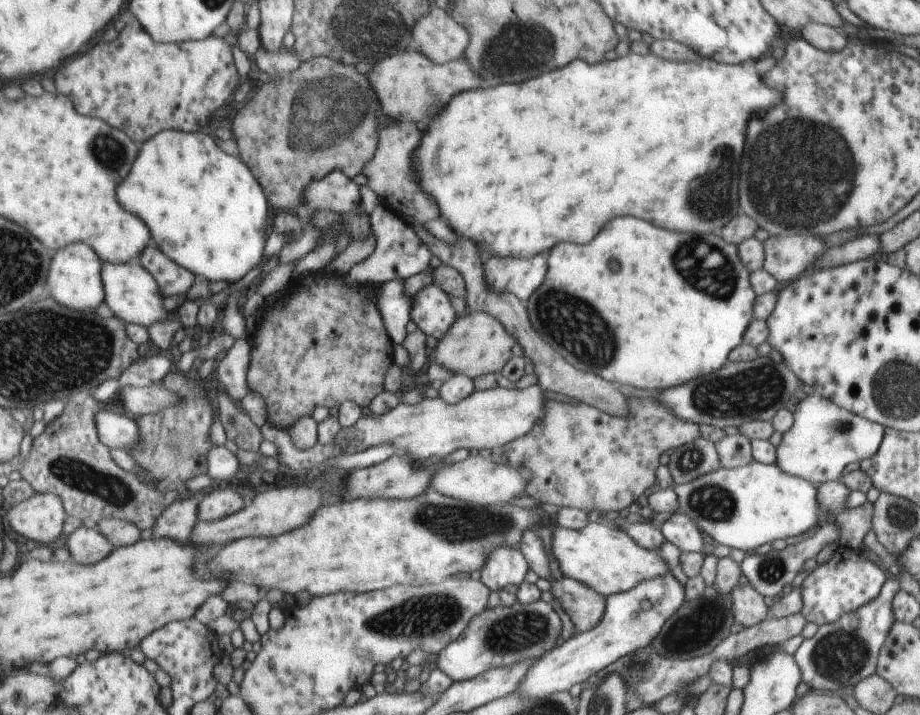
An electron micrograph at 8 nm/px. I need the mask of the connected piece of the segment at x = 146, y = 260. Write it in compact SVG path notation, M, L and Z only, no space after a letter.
M150 244L138 256L138 262L152 275L163 297L180 296L188 292L189 288L198 281L195 274L173 263L156 245Z

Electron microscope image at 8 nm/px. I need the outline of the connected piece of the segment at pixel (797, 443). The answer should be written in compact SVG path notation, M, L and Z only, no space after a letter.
M809 392L796 403L792 426L775 448L778 468L813 485L842 478L848 464L872 458L882 442L885 427L836 406L831 400Z

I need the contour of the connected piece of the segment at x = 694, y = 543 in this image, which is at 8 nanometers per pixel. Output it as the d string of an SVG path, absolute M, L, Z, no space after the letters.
M680 512L672 515L659 528L665 540L672 542L681 552L706 552L709 547L708 538L699 526L691 518Z

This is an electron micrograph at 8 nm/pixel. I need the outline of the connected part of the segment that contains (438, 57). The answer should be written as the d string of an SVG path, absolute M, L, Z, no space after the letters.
M432 6L431 11L413 24L411 36L418 42L418 50L429 61L441 65L452 60L462 58L469 43L468 31L459 25L448 12L437 6Z

